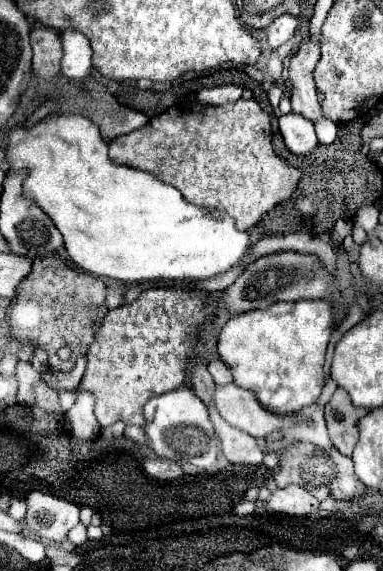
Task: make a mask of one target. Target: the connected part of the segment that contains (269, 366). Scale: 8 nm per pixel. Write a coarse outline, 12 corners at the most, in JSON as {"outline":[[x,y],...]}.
{"outline":[[323,300],[237,314],[217,354],[287,416],[321,394]]}

